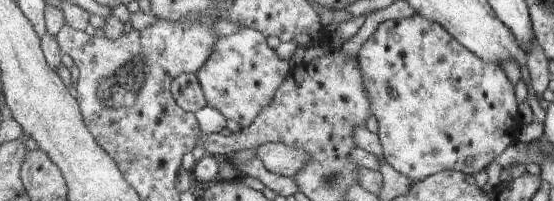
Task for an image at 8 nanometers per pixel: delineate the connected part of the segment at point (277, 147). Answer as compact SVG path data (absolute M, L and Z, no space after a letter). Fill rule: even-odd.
M283 142L261 144L256 155L270 172L288 178L293 178L308 161L308 155L303 148L297 148Z

